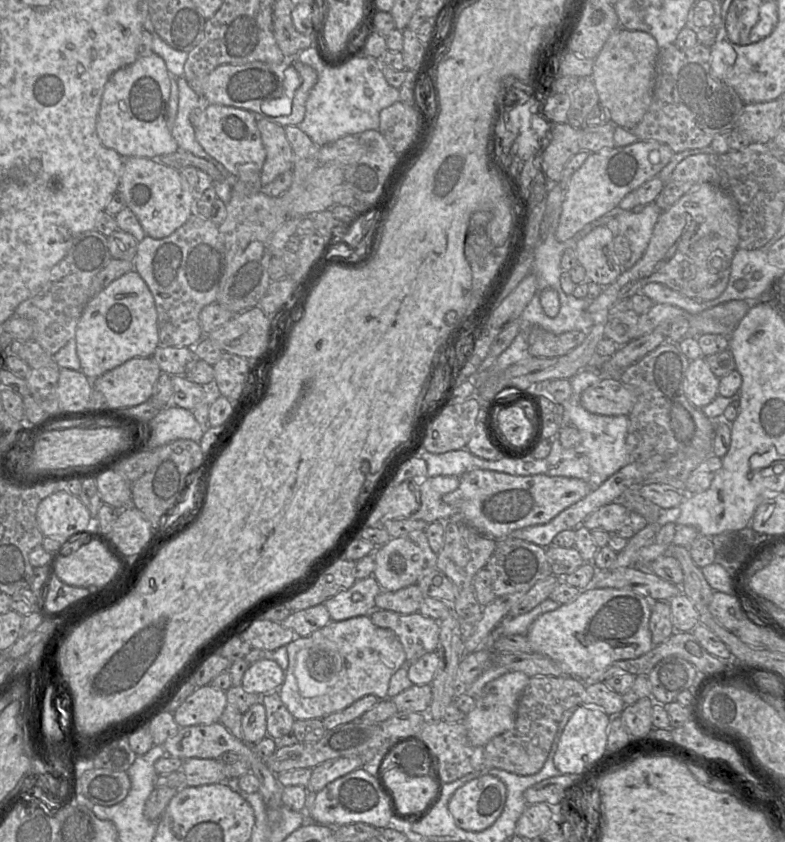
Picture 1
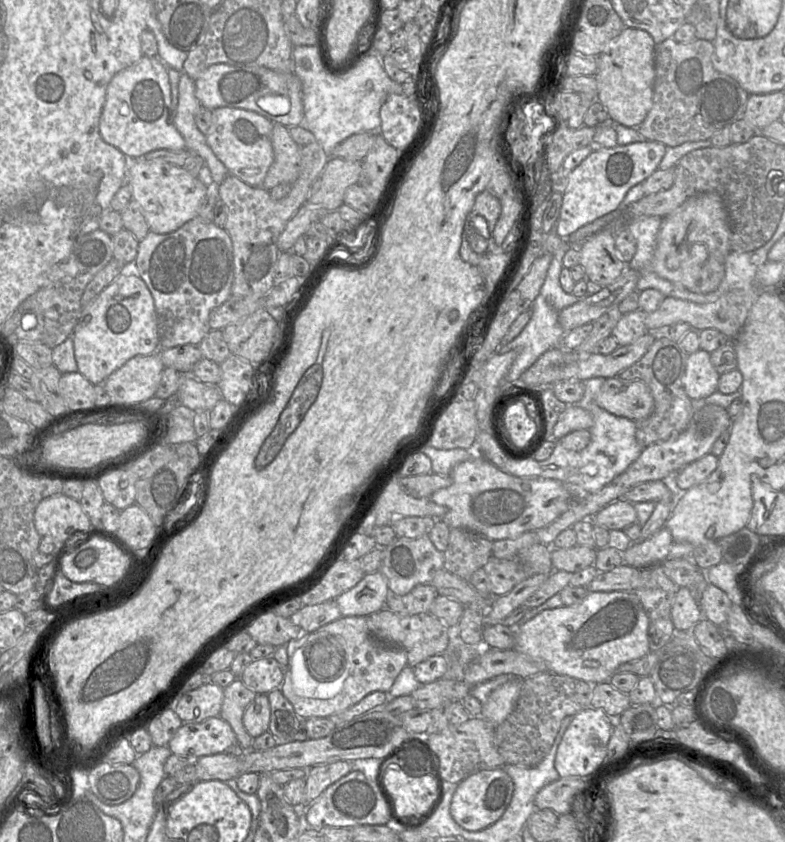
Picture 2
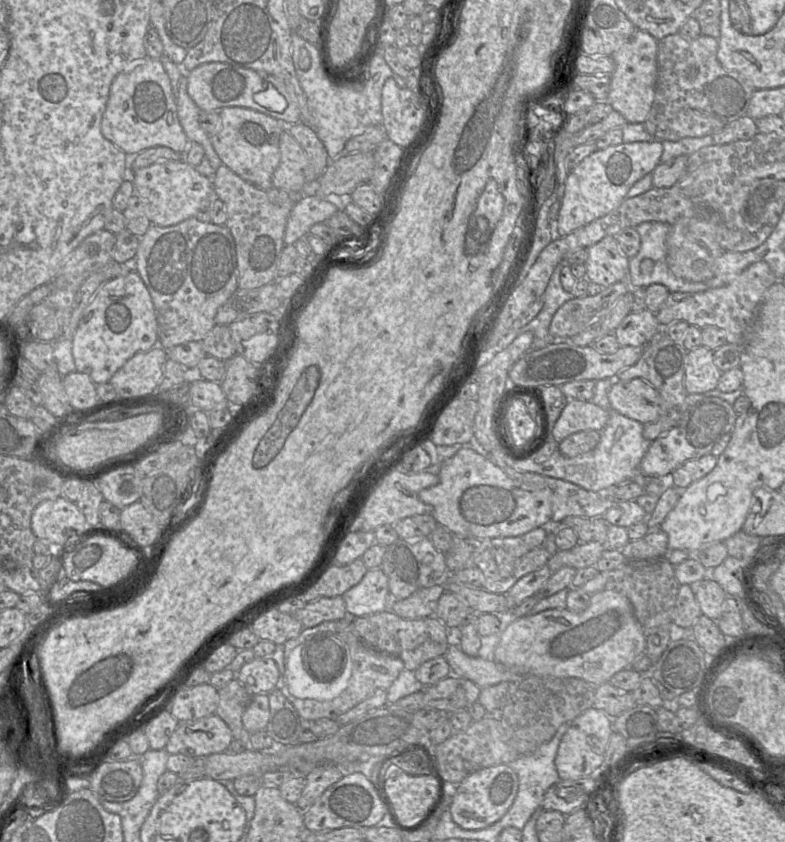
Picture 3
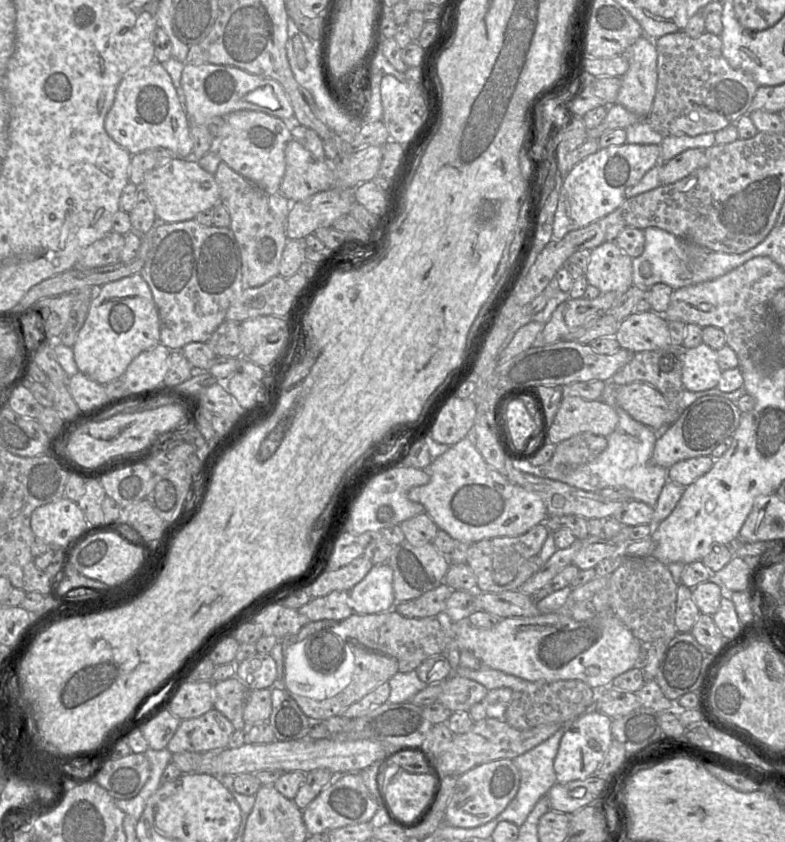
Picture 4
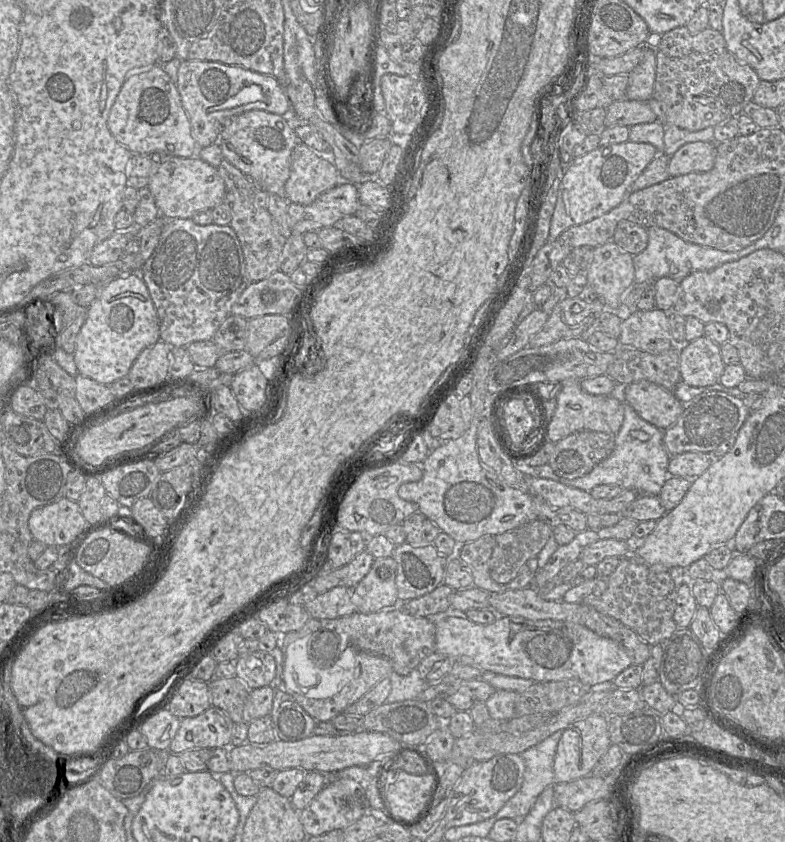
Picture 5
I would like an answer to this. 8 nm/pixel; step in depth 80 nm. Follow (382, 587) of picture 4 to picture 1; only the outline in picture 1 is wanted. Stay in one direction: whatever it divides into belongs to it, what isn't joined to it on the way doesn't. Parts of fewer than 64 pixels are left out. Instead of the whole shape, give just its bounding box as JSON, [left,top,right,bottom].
[324,576,382,621]

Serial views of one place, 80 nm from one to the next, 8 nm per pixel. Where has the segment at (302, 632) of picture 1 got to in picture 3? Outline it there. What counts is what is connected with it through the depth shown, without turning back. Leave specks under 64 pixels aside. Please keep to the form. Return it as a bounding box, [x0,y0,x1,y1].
[290,596,348,628]

